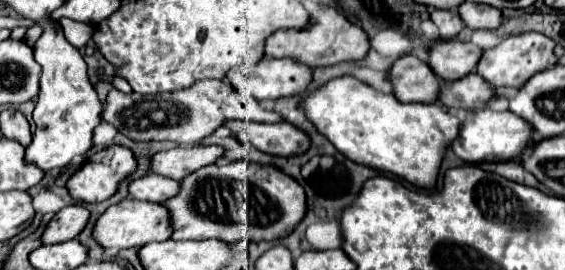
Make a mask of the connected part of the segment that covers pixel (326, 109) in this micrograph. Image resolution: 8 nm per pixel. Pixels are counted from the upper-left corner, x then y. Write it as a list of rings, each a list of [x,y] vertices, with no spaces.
[[[347,75],[329,79],[327,83],[319,85],[317,89],[307,93],[307,97],[303,97],[299,101],[299,107],[303,109],[305,117],[315,125],[315,129],[323,137],[327,137],[337,147],[337,151],[341,151],[345,157],[357,161],[359,165],[367,165],[377,171],[393,173],[417,187],[425,187],[425,189],[431,189],[435,185],[445,149],[459,131],[459,119],[449,115],[441,105],[437,105],[437,103],[431,103],[431,105],[401,103],[393,95],[381,93],[375,87],[371,87],[359,79],[347,77]]]

